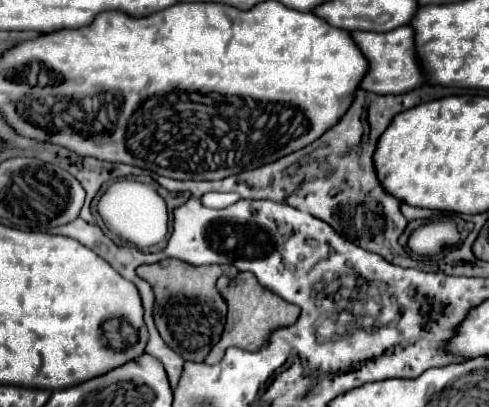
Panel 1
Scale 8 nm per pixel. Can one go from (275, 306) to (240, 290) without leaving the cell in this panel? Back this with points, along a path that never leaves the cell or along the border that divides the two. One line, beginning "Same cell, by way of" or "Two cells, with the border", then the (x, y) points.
Same cell, by way of (255, 300)

